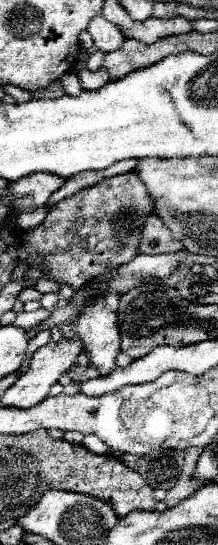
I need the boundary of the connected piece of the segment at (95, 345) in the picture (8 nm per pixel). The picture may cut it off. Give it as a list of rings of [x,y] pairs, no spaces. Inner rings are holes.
[[[107,293],[107,297],[99,297],[99,301],[91,301],[87,305],[87,313],[79,317],[79,323],[67,325],[67,329],[61,329],[65,337],[77,337],[83,343],[83,351],[87,353],[91,365],[99,371],[99,375],[109,375],[117,363],[117,355],[121,351],[121,335],[117,331],[117,307],[119,307],[119,297],[115,293]]]

